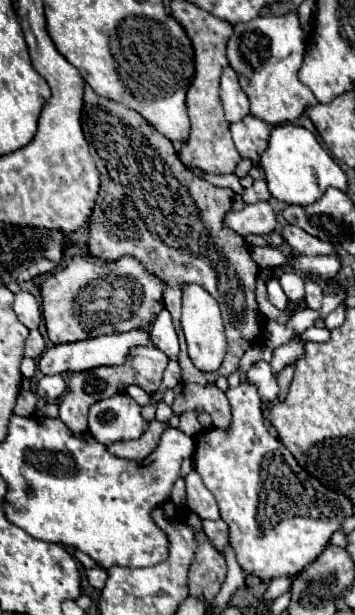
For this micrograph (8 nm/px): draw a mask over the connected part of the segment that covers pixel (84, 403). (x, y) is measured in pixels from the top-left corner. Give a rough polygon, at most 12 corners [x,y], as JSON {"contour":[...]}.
{"contour":[[130,359],[120,367],[74,373],[60,419],[88,429],[88,409],[126,385],[138,385]]}

